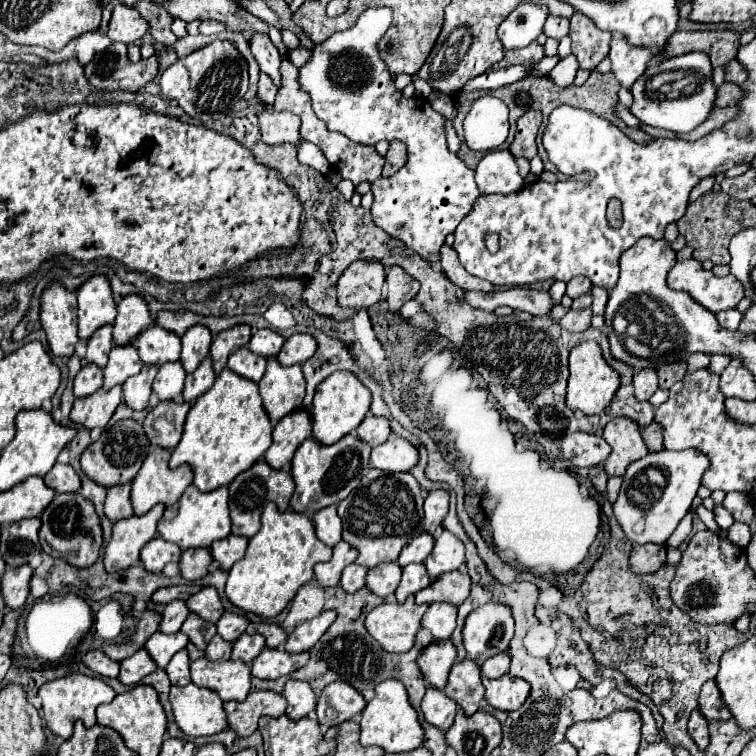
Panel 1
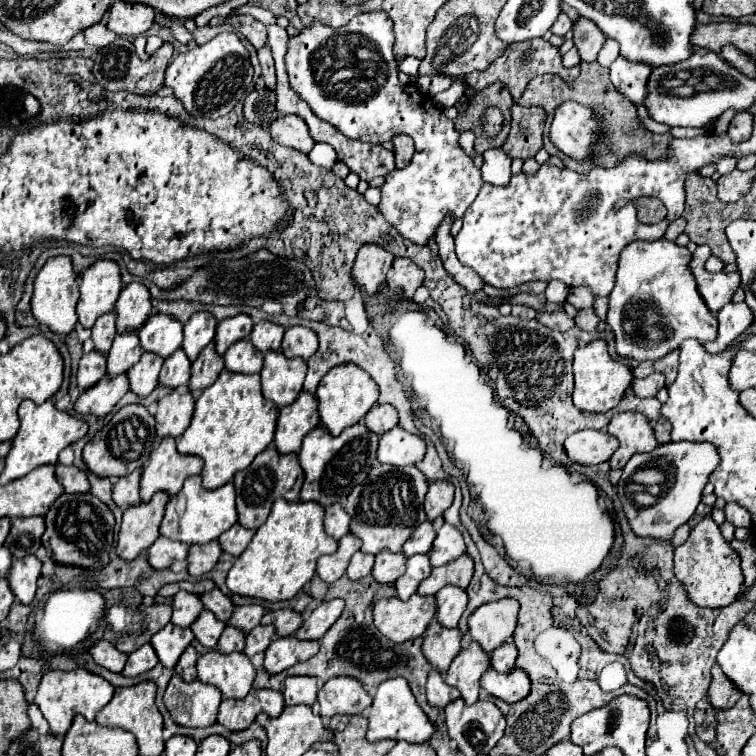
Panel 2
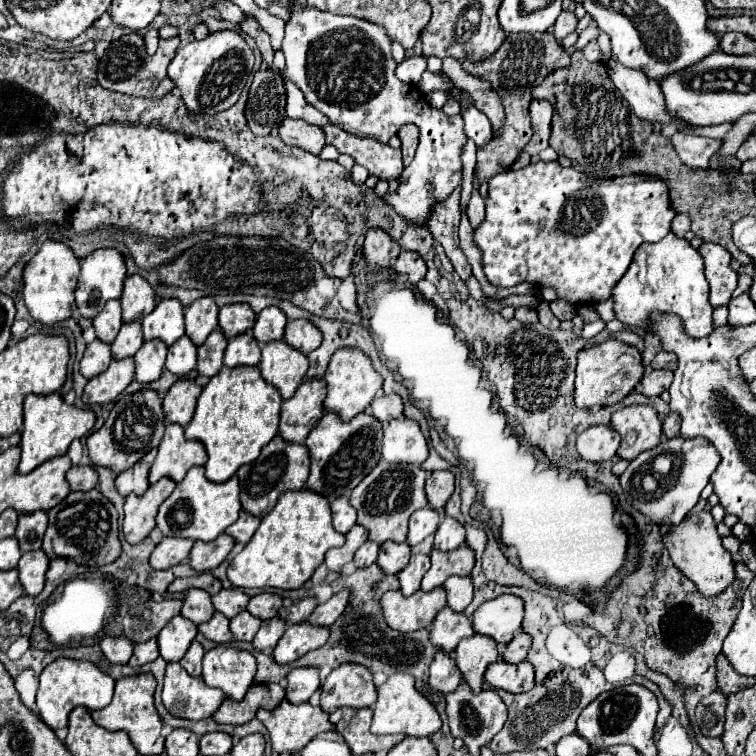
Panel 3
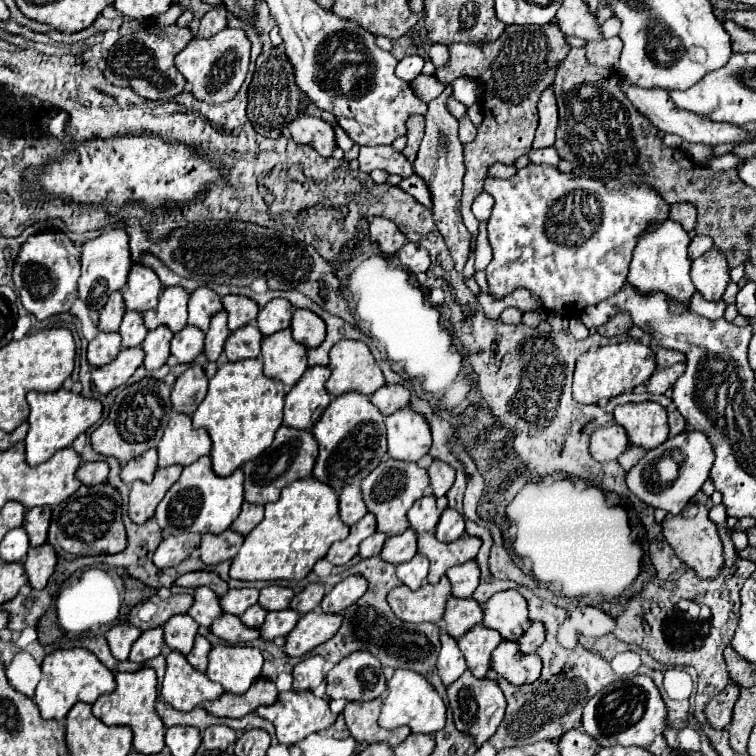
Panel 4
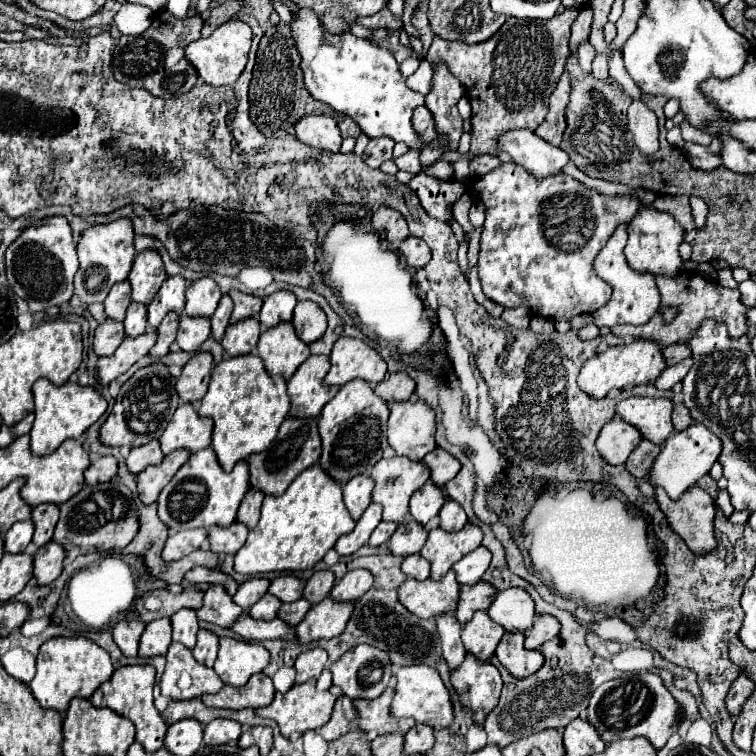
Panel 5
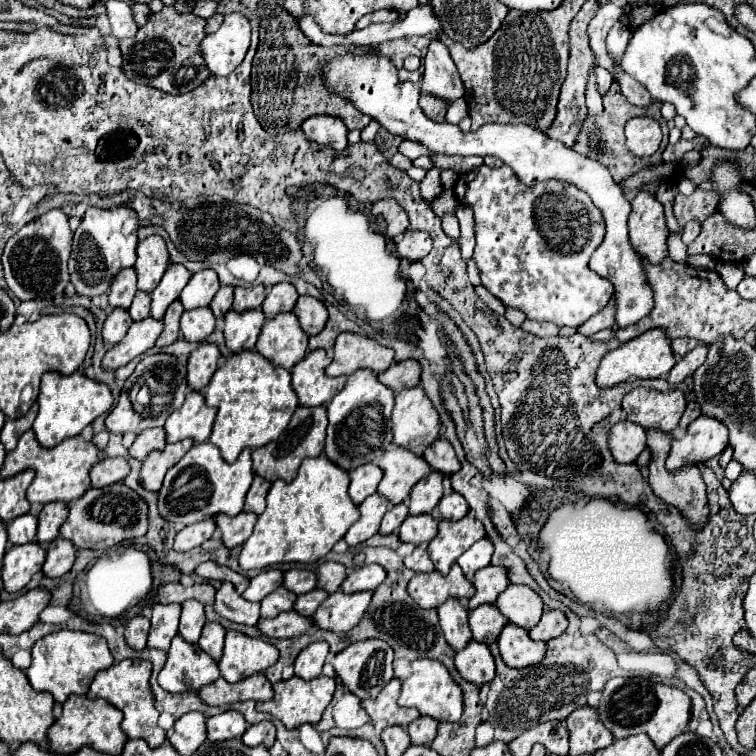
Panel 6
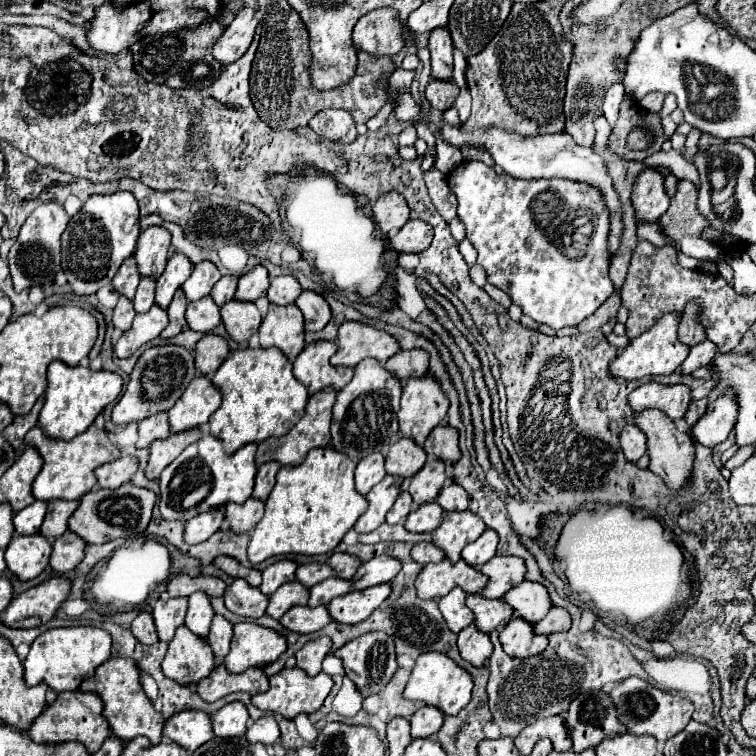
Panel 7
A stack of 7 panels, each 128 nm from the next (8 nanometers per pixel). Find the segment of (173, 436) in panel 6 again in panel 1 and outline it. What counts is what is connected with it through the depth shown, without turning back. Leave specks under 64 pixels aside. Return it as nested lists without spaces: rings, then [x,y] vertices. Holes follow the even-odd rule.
[[[154,448],[144,460],[140,472],[132,480],[132,506],[134,514],[146,514],[154,504],[174,504],[188,484],[194,480],[194,472],[188,464],[178,468],[168,466],[170,452]]]

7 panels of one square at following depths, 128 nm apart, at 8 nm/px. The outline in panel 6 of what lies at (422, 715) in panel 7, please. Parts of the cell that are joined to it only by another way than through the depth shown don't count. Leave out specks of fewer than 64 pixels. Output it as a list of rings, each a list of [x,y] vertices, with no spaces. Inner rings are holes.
[[[420,716],[412,724],[408,724],[408,734],[412,738],[412,744],[430,744],[436,738],[438,724],[434,718]]]

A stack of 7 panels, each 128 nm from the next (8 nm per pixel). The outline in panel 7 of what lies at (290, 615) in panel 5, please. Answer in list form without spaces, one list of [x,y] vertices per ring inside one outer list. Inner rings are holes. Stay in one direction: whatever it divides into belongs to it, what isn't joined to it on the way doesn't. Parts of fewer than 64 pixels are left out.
[[[332,576],[316,586],[310,588],[310,600],[308,606],[320,606],[320,604],[328,604],[330,600],[344,596],[352,592],[352,580],[342,580],[338,576]]]

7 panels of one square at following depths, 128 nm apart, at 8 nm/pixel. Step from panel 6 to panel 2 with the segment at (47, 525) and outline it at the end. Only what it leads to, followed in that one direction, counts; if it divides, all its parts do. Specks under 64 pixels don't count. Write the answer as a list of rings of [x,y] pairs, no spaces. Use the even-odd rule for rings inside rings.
[[[30,516],[30,518],[12,518],[10,534],[4,546],[10,548],[14,558],[24,558],[28,554],[36,554],[40,548],[40,538],[46,530],[44,516]]]

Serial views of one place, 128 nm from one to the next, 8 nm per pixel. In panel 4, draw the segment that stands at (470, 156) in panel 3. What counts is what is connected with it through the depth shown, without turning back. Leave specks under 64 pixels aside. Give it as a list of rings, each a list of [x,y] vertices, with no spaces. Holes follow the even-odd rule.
[[[454,80],[452,88],[455,99],[466,106],[477,102],[478,84],[472,84],[472,80]],[[466,114],[464,118],[460,118],[460,140],[462,144],[468,144],[474,140],[474,136],[476,136],[476,126],[472,124],[472,120]]]

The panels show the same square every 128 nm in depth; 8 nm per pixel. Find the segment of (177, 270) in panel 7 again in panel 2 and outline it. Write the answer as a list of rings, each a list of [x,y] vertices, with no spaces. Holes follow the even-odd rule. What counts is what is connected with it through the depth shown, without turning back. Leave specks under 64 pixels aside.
[[[150,314],[142,328],[138,328],[138,338],[144,350],[168,358],[182,346],[182,328],[184,324],[170,314]]]

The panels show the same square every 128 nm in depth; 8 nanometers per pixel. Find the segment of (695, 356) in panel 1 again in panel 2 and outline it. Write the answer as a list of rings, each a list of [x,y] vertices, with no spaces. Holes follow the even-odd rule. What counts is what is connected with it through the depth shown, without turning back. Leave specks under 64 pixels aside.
[[[730,302],[718,312],[718,322],[720,322],[718,338],[704,344],[710,354],[724,350],[734,338],[738,338],[742,332],[746,332],[754,322],[754,314],[746,302]]]

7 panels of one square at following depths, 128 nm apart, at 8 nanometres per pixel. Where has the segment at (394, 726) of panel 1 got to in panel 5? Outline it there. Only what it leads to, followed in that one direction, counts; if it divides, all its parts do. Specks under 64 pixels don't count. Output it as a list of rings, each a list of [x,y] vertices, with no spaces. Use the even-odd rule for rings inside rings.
[[[426,664],[404,666],[396,672],[396,680],[398,680],[396,696],[394,696],[392,708],[390,708],[396,718],[414,718],[418,724],[428,724],[432,728],[434,726],[448,728],[454,722],[452,698],[436,668],[426,666]]]

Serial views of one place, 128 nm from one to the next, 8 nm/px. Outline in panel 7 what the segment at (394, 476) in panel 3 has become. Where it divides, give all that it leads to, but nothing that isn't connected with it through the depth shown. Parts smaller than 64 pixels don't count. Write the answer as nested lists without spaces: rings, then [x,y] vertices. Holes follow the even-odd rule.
[[[400,438],[386,452],[386,472],[402,476],[404,480],[414,476],[424,466],[424,462],[426,462],[424,448],[408,438]]]

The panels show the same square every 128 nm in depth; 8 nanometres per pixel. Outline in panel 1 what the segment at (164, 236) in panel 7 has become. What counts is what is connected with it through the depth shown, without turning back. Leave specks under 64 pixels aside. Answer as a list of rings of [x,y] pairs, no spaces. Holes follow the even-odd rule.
[[[126,294],[118,300],[118,316],[114,320],[114,342],[132,344],[144,328],[152,324],[148,304],[140,294]]]

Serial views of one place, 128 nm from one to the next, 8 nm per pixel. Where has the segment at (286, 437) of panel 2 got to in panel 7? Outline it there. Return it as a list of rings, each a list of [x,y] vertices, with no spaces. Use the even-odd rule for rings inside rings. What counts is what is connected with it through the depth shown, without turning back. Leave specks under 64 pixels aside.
[[[318,340],[308,344],[294,360],[294,376],[308,388],[310,394],[320,392],[326,386],[342,390],[352,380],[352,368],[332,366],[330,358],[336,354],[336,342]]]

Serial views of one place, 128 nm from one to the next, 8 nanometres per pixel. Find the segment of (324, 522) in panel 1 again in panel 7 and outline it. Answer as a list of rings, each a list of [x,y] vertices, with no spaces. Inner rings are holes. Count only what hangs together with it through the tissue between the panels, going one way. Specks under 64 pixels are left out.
[[[374,452],[362,458],[356,466],[356,490],[360,494],[368,494],[374,484],[378,484],[386,476],[384,472],[384,456],[382,452]]]

